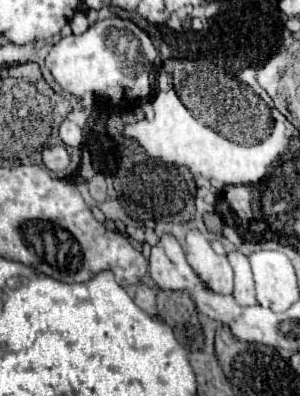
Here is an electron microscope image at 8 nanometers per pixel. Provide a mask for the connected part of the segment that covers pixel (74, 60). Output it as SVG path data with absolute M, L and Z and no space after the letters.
M107 18L91 26L81 36L65 36L47 54L45 66L51 70L57 84L73 96L93 92L117 104L117 96L143 98L151 92L151 70L157 50L151 38L129 20Z

